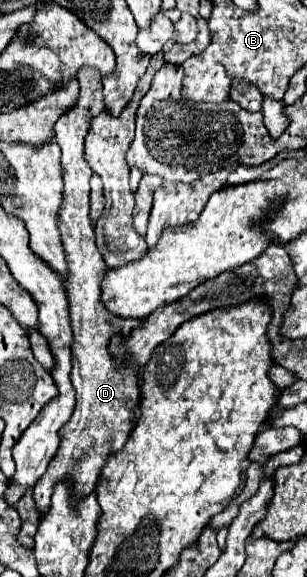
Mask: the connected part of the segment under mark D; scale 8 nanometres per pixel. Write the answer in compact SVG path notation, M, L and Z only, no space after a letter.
M83 68L77 74L81 84L81 96L77 106L63 114L55 124L55 140L61 146L61 164L63 164L63 178L65 178L65 202L59 212L59 230L67 254L69 264L69 284L67 284L67 300L69 300L69 314L71 314L71 328L75 334L73 340L73 388L77 390L77 406L71 420L61 428L61 446L47 466L47 472L37 480L33 488L33 500L43 514L47 510L51 498L51 484L55 480L63 480L63 476L75 476L75 486L79 496L87 496L87 492L95 490L101 468L107 464L109 456L123 448L133 428L131 424L131 408L135 400L139 400L139 386L137 386L137 368L125 368L121 362L115 368L113 358L107 352L109 338L115 332L127 336L137 320L119 318L111 314L101 302L101 280L105 276L105 262L95 244L95 232L89 218L89 178L93 170L85 162L83 140L87 136L87 128L91 128L91 120L103 112L103 98L101 98L101 76L99 72L91 72L91 68Z

